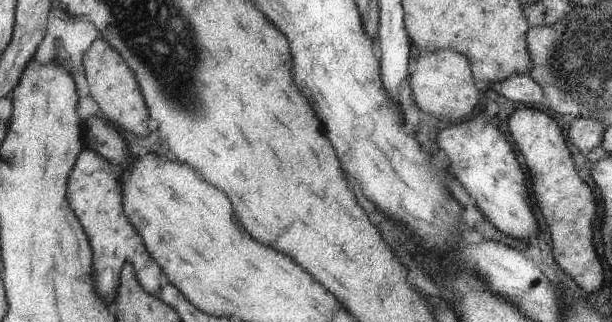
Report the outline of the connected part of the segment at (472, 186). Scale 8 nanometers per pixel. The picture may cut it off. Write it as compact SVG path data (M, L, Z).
M481 112L471 120L451 124L437 134L437 146L445 152L453 176L475 198L479 211L489 222L503 234L527 243L529 236L536 235L538 228L529 204L527 180L511 144L496 122L495 118Z

